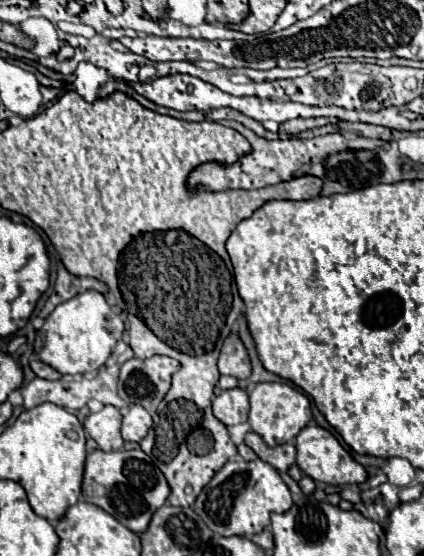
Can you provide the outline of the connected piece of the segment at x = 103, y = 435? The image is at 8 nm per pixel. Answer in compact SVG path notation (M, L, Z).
M104 406L100 412L90 414L84 420L84 430L92 440L96 440L98 448L104 452L120 450L124 440L120 436L120 424L122 424L122 414L114 406Z

